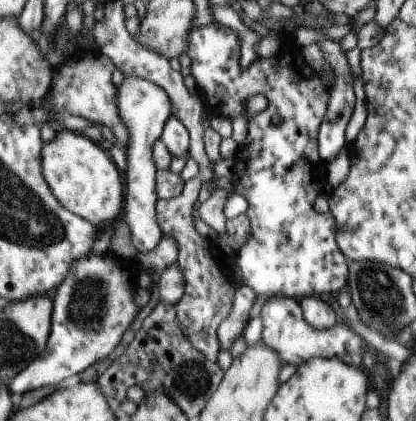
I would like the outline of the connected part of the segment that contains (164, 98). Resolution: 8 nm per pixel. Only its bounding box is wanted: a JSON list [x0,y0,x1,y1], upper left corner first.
[116,75,174,254]

